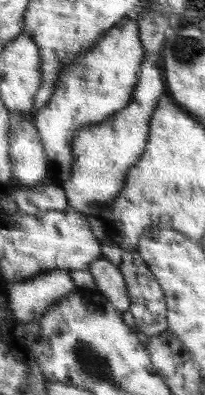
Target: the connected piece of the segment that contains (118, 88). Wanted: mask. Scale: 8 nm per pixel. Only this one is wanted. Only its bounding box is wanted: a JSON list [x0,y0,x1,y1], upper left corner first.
[36,16,144,185]

